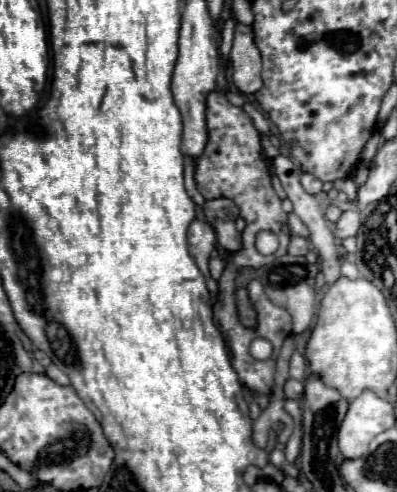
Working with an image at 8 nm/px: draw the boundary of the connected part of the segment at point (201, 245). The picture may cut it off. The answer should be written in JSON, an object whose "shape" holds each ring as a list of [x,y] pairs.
{"shape":[[[193,221],[191,227],[189,227],[189,251],[191,251],[197,267],[203,271],[209,291],[217,293],[217,281],[213,281],[209,271],[207,271],[209,255],[211,255],[213,249],[215,249],[215,231],[213,231],[213,227],[209,223],[203,223],[203,221]]]}

